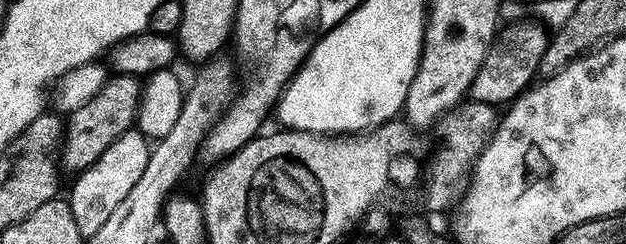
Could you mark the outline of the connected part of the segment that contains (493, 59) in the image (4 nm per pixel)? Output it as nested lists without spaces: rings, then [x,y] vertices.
[[[512,24],[497,35],[472,83],[470,96],[473,101],[495,106],[507,105],[537,79],[539,63],[549,41],[539,28],[541,25],[536,24]]]

